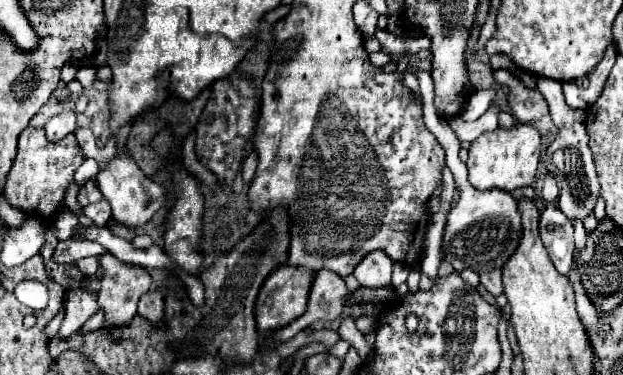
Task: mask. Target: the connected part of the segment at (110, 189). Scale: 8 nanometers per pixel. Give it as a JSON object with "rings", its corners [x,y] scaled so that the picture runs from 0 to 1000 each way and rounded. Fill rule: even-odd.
{"rings":[[[205,411],[186,416],[170,453],[157,459],[154,485],[157,485],[157,501],[161,501],[164,523],[180,549],[180,581],[189,597],[202,603],[202,608],[225,608],[225,603],[231,603],[247,576],[247,565],[263,544],[266,507],[260,496],[247,491],[244,480],[238,480],[234,464],[218,443],[218,432]]]}

